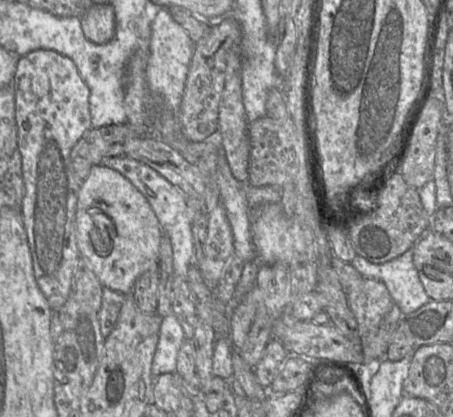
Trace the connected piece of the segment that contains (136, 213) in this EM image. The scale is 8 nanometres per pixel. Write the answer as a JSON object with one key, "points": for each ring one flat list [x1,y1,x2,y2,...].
{"points":[[101,165,94,166,82,182,77,197,75,235,82,258,101,285,124,295,131,293,137,278,155,262,159,265,160,243,164,234,146,198,118,171]]}

